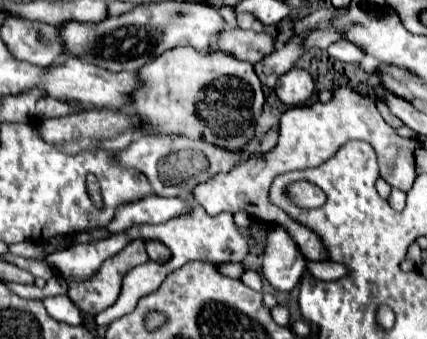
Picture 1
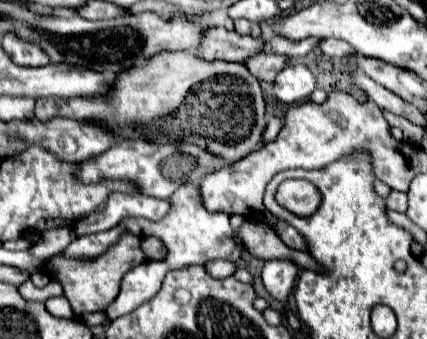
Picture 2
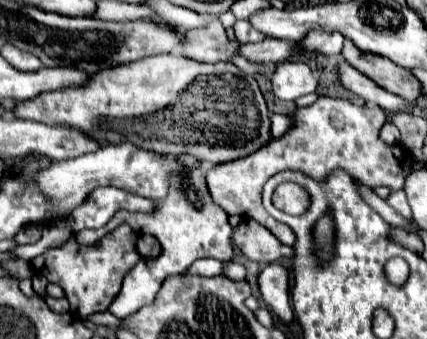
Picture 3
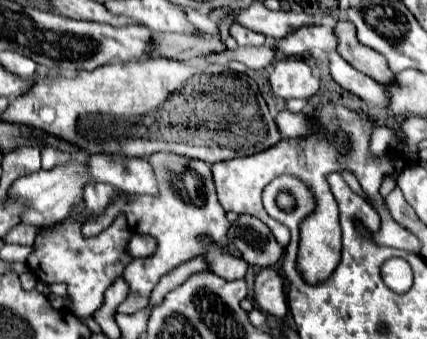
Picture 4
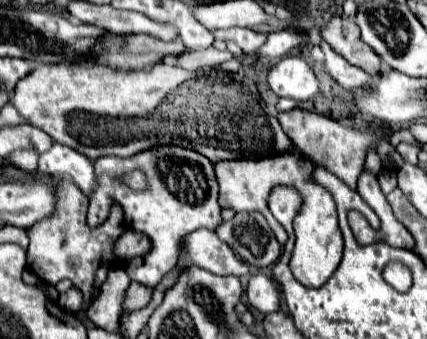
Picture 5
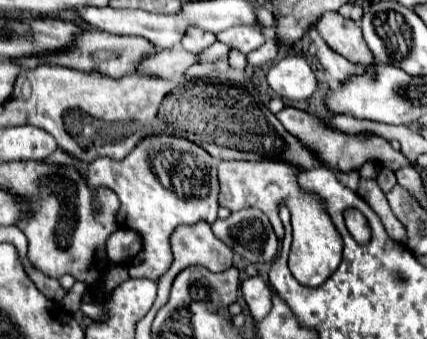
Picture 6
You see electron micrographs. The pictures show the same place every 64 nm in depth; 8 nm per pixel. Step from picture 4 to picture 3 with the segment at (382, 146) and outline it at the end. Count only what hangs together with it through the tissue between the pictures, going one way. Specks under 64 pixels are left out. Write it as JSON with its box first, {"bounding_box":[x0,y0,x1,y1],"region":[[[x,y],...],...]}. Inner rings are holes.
{"bounding_box":[380,123,400,145],"region":[[[385,123],[380,131],[380,138],[387,144],[394,145],[400,142],[400,132],[392,123]]]}

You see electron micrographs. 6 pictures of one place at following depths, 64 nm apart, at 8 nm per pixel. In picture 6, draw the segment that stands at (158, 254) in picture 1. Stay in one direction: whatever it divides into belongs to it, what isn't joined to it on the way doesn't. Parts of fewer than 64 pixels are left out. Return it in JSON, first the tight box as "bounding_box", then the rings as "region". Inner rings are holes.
{"bounding_box":[106,228,142,264],"region":[[[119,228],[106,241],[107,258],[116,264],[126,264],[140,252],[140,248],[142,248],[140,234],[128,228]]]}

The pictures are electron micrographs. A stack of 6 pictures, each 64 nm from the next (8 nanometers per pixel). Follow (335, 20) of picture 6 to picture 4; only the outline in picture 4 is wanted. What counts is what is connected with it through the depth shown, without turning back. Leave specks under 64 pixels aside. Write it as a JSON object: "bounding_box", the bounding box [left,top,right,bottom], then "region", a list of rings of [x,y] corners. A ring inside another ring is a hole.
{"bounding_box":[334,22,396,86],"region":[[[340,22],[334,26],[334,30],[338,36],[338,54],[350,66],[368,74],[370,78],[374,78],[382,86],[396,84],[396,74],[390,70],[384,56],[380,56],[378,52],[372,52],[370,48],[360,46],[360,42],[356,40],[356,30],[352,28],[352,24]]]}

